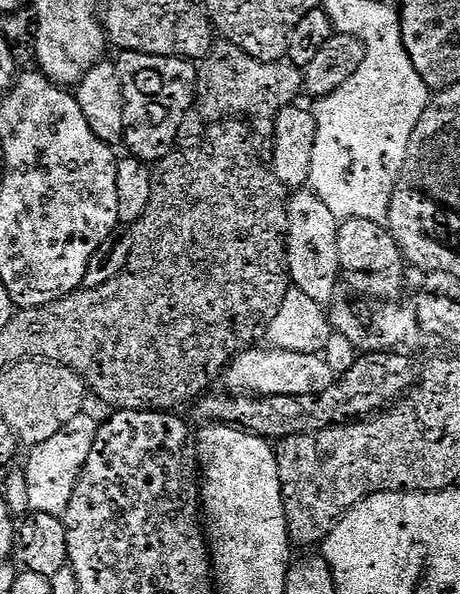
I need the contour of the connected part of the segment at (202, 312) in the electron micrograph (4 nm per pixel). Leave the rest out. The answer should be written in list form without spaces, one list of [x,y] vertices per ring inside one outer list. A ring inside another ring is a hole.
[[[229,119],[222,121],[211,126],[212,129],[204,137],[204,142],[201,145],[196,145],[193,149],[183,149],[183,147],[177,148],[175,151],[167,153],[161,161],[155,162],[154,168],[151,170],[152,174],[152,190],[150,191],[149,205],[145,209],[145,213],[135,224],[131,226],[132,238],[134,239],[134,251],[130,251],[130,263],[120,266],[120,273],[114,275],[114,279],[110,279],[110,283],[106,283],[102,287],[97,289],[85,289],[81,288],[79,291],[70,294],[69,297],[63,297],[58,299],[54,303],[49,305],[43,305],[37,309],[21,309],[20,314],[24,316],[24,323],[26,327],[18,329],[16,331],[16,355],[22,355],[25,359],[39,359],[42,356],[42,337],[46,337],[46,361],[53,361],[56,365],[69,369],[72,372],[76,372],[78,376],[84,380],[87,388],[90,390],[91,396],[94,398],[101,397],[106,404],[109,405],[109,410],[119,411],[122,409],[147,409],[149,411],[172,411],[177,407],[175,405],[184,405],[195,402],[201,395],[207,394],[208,389],[212,384],[217,384],[218,378],[227,369],[229,361],[233,361],[239,353],[245,353],[246,350],[253,348],[257,344],[256,341],[265,336],[268,332],[268,325],[278,315],[280,308],[282,307],[283,300],[286,299],[287,291],[290,288],[290,278],[288,275],[288,247],[286,244],[286,238],[288,236],[288,201],[286,200],[286,188],[278,178],[275,177],[273,171],[267,164],[264,165],[260,162],[260,157],[256,154],[256,145],[252,142],[252,129],[253,126],[244,119]]]

